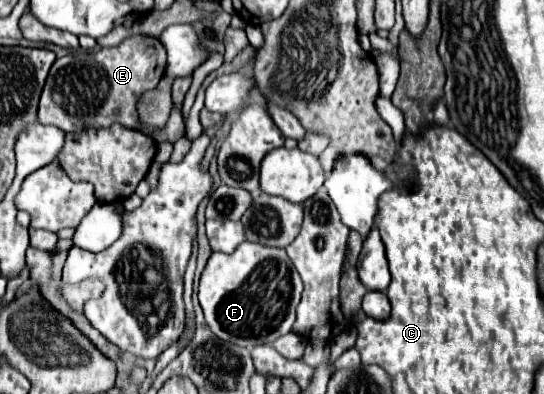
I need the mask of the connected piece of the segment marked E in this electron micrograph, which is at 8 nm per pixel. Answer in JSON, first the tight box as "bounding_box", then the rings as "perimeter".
{"bounding_box":[38,36,166,134],"perimeter":[[[130,36],[120,46],[114,46],[114,48],[102,48],[98,52],[74,52],[64,58],[58,58],[52,64],[52,70],[48,74],[48,80],[40,98],[38,122],[58,126],[64,132],[78,132],[78,130],[84,130],[84,126],[106,128],[106,126],[112,126],[114,122],[120,122],[126,128],[138,128],[140,132],[156,134],[162,128],[152,128],[140,120],[138,100],[148,90],[154,90],[158,86],[160,78],[164,76],[164,68],[166,68],[166,50],[160,44],[160,40],[150,36]]]}

